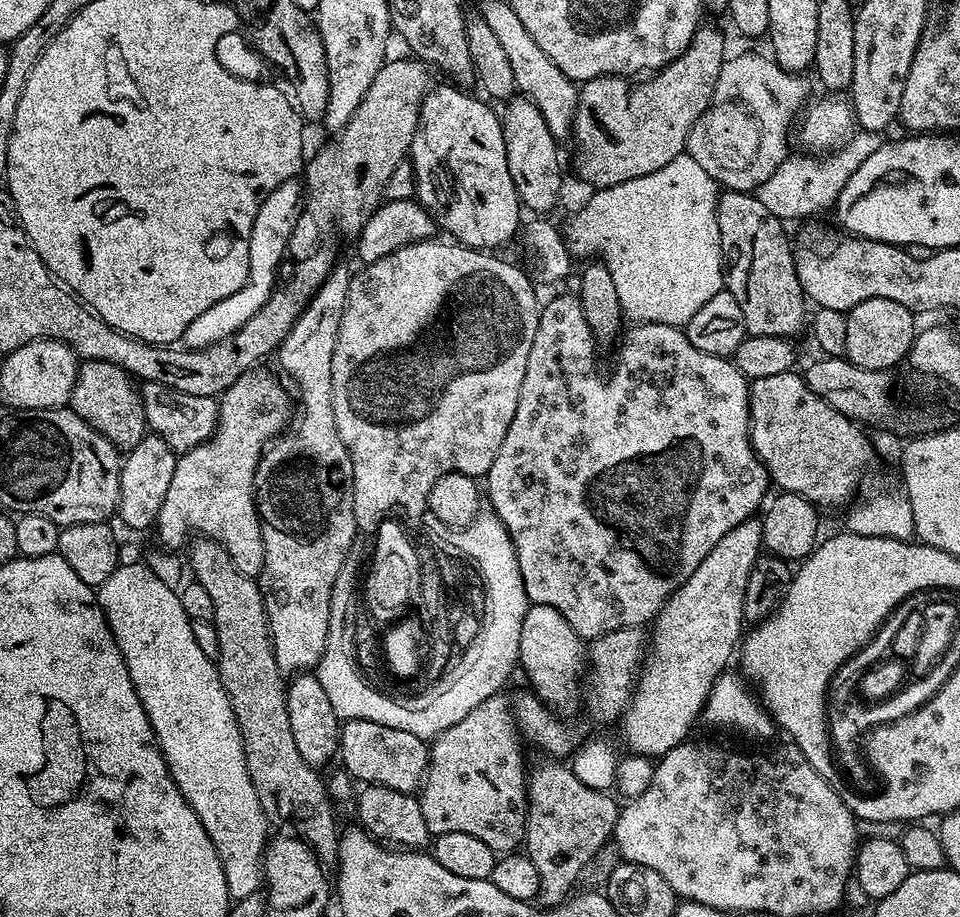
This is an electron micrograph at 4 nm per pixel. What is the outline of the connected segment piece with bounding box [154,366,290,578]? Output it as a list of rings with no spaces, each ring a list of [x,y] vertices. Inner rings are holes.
[[[257,366],[242,374],[242,378],[234,382],[234,386],[220,393],[220,422],[216,425],[216,433],[206,443],[194,446],[194,450],[183,453],[177,459],[174,478],[170,478],[170,490],[166,490],[162,510],[158,510],[154,525],[154,532],[160,535],[160,540],[164,543],[161,545],[168,550],[183,549],[193,534],[217,540],[230,554],[236,569],[253,578],[259,577],[264,568],[264,535],[260,529],[260,515],[256,513],[256,467],[265,447],[290,424],[288,404],[280,397],[279,382],[262,369],[263,367]]]

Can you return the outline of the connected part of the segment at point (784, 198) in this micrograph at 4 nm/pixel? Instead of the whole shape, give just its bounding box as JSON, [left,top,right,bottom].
[754,130,885,222]

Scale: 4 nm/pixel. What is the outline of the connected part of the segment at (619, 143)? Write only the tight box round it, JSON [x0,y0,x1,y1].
[570,26,725,189]

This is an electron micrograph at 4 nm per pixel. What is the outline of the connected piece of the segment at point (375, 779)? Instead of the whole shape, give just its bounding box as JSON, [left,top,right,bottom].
[338,720,429,793]

